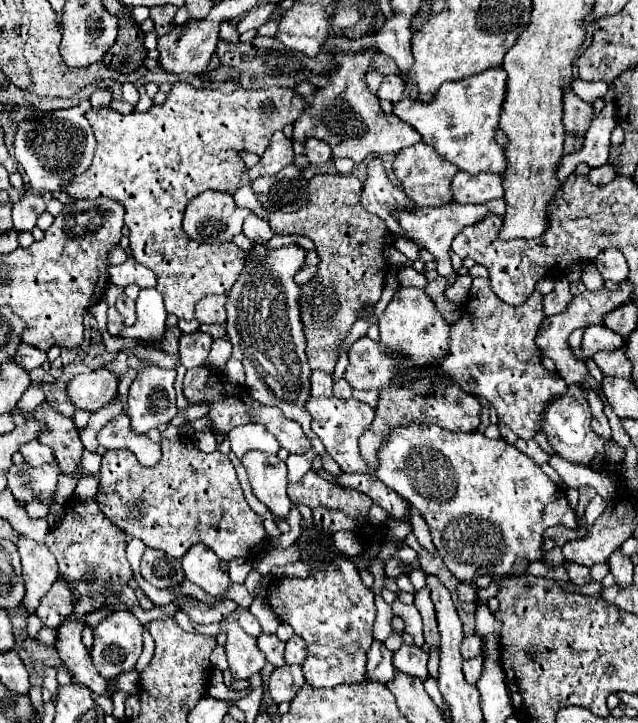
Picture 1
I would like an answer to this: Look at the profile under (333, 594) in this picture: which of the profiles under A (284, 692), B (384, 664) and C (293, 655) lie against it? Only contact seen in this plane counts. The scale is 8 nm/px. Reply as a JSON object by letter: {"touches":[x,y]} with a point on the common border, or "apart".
{"A":{"touches":[303,674]},"B":{"touches":[366,661]},"C":{"touches":[306,645]}}

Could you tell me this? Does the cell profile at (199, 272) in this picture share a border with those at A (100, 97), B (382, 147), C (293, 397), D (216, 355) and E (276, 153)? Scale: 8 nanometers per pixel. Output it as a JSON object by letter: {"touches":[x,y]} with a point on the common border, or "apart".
{"A":{"touches":[100,107]},"B":{"touches":[301,111]},"C":{"touches":[239,273]},"D":"apart","E":{"touches":[269,141]}}

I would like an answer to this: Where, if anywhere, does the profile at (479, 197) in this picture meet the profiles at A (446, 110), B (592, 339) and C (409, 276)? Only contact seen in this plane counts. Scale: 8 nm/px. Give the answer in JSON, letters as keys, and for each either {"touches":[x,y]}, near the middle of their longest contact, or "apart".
{"A":{"touches":[479,173]},"B":"apart","C":"apart"}

